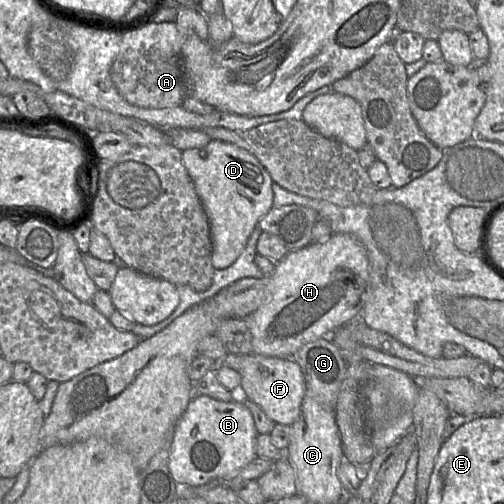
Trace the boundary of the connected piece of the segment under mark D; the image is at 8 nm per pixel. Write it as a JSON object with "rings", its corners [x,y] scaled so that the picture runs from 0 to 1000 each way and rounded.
{"rings":[[[433,278],[403,294],[361,300],[361,317],[409,423],[427,536],[460,526],[484,496],[504,452],[542,411],[542,357],[516,319],[490,298]]]}

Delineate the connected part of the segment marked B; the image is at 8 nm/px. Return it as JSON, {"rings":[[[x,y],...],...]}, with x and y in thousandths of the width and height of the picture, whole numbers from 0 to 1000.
{"rings":[[[385,784],[347,847],[335,905],[337,937],[353,962],[379,966],[456,950],[512,907],[512,861],[502,823],[482,798]]]}

